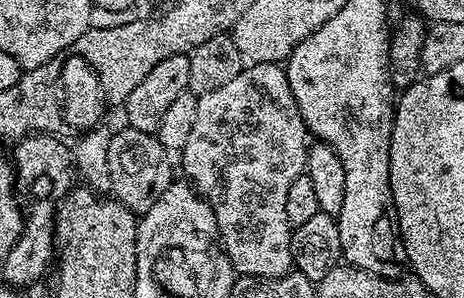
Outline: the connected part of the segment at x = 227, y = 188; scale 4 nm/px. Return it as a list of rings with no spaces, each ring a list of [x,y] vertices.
[[[257,61],[249,64],[239,75],[197,97],[198,112],[186,147],[182,150],[184,173],[193,189],[208,202],[216,216],[219,240],[227,253],[233,270],[245,277],[282,277],[293,268],[292,230],[286,219],[286,195],[294,179],[305,176],[308,164],[310,134],[304,126],[302,111],[290,91],[288,75],[283,64]]]

